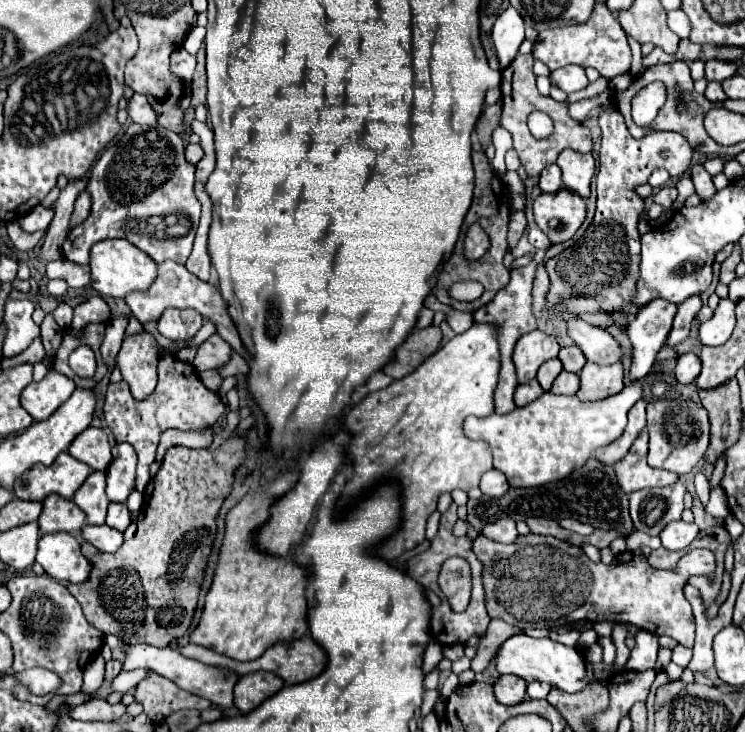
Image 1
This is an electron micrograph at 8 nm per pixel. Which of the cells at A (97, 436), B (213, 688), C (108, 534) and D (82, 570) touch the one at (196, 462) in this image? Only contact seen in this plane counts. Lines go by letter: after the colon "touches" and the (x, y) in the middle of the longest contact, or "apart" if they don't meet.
A: apart
B: touches (135, 642)
C: touches (100, 549)
D: touches (87, 561)

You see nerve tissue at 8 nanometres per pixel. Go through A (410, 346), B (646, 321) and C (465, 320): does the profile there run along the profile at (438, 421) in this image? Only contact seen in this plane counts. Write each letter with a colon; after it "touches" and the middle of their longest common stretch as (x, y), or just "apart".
A: touches (419, 364)
B: apart
C: touches (466, 329)

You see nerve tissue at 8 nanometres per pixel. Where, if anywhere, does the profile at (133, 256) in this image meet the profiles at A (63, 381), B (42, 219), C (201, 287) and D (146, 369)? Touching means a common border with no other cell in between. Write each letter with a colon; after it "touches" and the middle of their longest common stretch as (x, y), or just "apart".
A: apart
B: apart
C: touches (147, 288)
D: apart

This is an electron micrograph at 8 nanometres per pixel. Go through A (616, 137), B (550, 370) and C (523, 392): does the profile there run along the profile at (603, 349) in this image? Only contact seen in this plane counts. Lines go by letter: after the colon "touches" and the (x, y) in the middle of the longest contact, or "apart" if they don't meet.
A: touches (572, 314)
B: apart
C: apart

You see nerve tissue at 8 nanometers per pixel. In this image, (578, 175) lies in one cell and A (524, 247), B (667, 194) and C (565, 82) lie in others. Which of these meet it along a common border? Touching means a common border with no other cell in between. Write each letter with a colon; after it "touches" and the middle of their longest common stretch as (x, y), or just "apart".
A: apart
B: apart
C: apart

